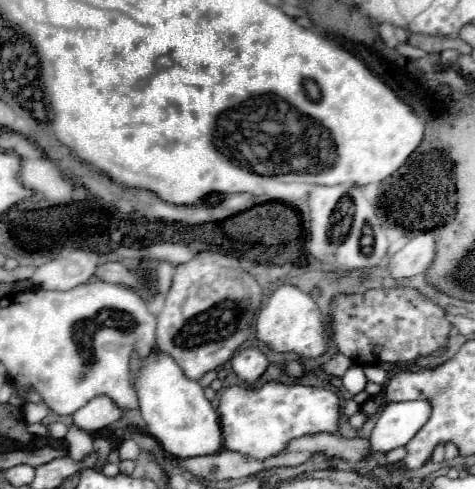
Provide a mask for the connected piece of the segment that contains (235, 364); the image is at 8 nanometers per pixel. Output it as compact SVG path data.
M245 348L239 350L233 358L231 358L231 368L237 374L239 380L243 380L245 384L255 384L263 372L267 370L269 362L265 358L265 354L259 348Z

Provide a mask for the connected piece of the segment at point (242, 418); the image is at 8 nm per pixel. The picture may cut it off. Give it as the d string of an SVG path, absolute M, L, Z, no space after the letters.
M267 382L259 388L233 386L223 390L219 404L225 448L265 460L293 438L315 432L335 432L339 426L339 410L339 398L325 388L285 386L279 382Z

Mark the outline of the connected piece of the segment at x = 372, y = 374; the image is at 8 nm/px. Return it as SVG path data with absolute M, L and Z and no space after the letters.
M379 364L363 366L363 372L365 372L365 376L367 376L369 382L375 382L375 384L385 384L387 382L387 372Z

